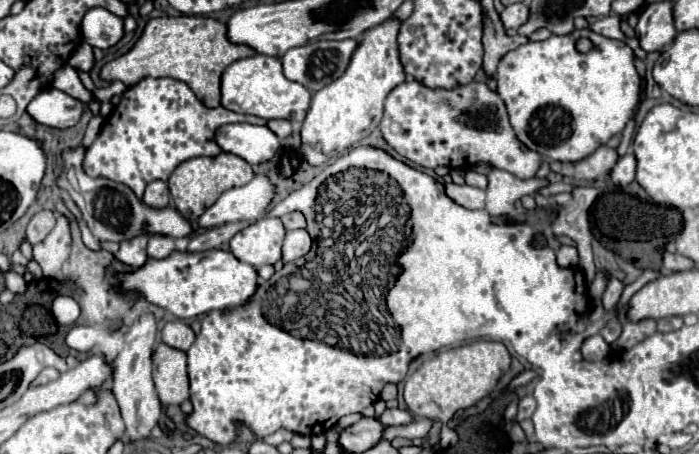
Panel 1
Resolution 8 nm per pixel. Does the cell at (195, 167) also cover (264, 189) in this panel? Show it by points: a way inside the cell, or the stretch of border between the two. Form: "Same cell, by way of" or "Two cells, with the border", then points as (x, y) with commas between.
Two cells, with the border (197, 222), (200, 216), (210, 206), (213, 206), (226, 190), (244, 186), (244, 184), (247, 184), (254, 178), (256, 171)

